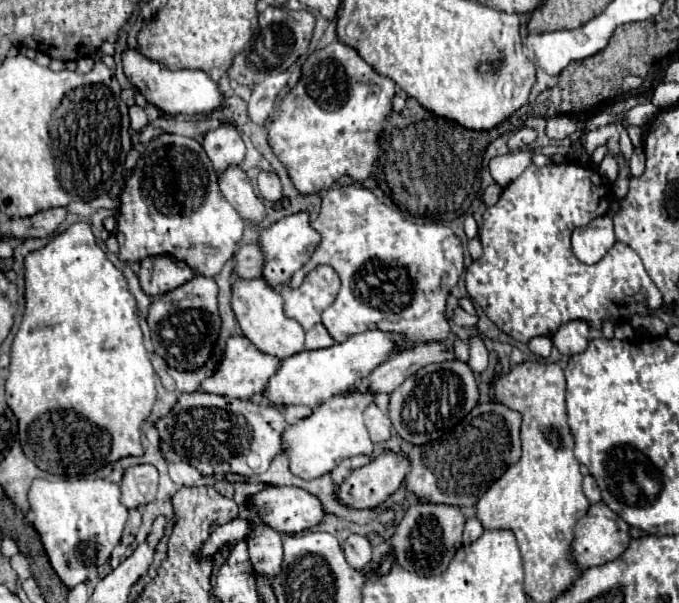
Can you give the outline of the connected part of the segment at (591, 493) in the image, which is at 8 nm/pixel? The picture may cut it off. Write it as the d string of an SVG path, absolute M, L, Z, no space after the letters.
M587 475L587 477L583 479L583 493L585 493L585 497L587 497L589 503L599 503L599 501L601 501L599 487L597 487L597 483L595 483L595 479L593 479L591 475Z

